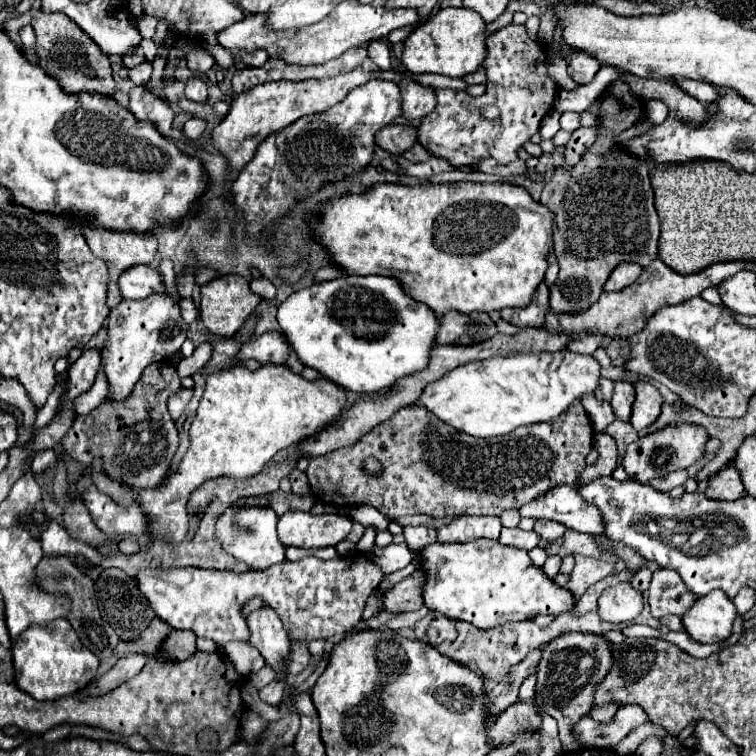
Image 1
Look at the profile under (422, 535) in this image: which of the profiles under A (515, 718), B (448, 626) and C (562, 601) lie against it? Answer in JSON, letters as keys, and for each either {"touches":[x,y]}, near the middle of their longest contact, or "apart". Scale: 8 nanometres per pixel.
{"A":"apart","B":"apart","C":{"touches":[428,545]}}

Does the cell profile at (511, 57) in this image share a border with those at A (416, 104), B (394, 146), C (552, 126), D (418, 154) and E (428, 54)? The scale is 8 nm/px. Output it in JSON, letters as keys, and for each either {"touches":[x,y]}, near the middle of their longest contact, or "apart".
{"A":{"touches":[434,107]},"B":{"touches":[417,134]},"C":{"touches":[543,118]},"D":{"touches":[425,148]},"E":{"touches":[486,51]}}

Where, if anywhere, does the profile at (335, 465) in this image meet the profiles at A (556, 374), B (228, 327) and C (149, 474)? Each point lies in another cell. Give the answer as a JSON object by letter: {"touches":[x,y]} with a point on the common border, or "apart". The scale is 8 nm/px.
{"A":{"touches":[493,436]},"B":"apart","C":"apart"}

